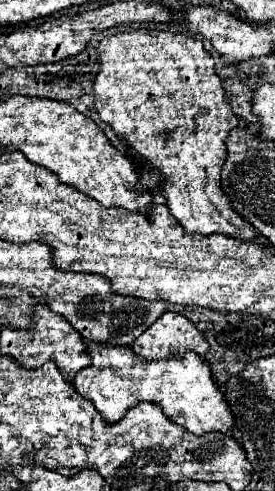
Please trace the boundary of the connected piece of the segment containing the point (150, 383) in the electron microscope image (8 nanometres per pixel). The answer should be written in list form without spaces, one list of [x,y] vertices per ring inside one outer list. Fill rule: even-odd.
[[[88,344],[92,366],[84,368],[74,378],[74,388],[80,396],[94,402],[106,424],[116,424],[124,412],[140,402],[152,402],[164,410],[164,414],[178,426],[190,430],[196,436],[206,432],[222,432],[232,436],[234,414],[212,380],[210,364],[188,352],[180,360],[146,362],[132,356],[130,348],[112,348],[106,344]]]

